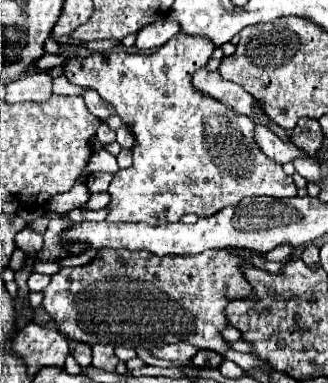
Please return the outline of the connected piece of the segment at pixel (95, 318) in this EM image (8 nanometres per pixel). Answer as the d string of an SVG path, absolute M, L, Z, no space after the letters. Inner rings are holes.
M100 249L98 255L88 263L88 265L82 265L82 267L60 267L58 273L52 275L50 279L50 285L42 291L44 295L44 301L42 301L42 307L46 309L46 313L56 321L58 329L68 337L68 339L74 339L74 341L80 341L80 343L86 343L86 345L98 345L98 343L104 343L104 345L112 345L112 347L142 347L142 349L152 349L152 347L162 347L162 345L170 345L170 343L178 343L178 341L186 341L198 349L212 349L220 355L226 355L226 351L230 349L230 343L224 341L222 337L222 329L228 327L228 321L226 321L226 305L234 299L246 299L252 295L252 289L250 289L250 283L246 281L244 277L244 267L254 267L252 259L246 259L230 249L224 249L224 251L212 251L208 255L166 255L166 257L158 257L154 253L148 253L148 251L128 251L128 249Z

